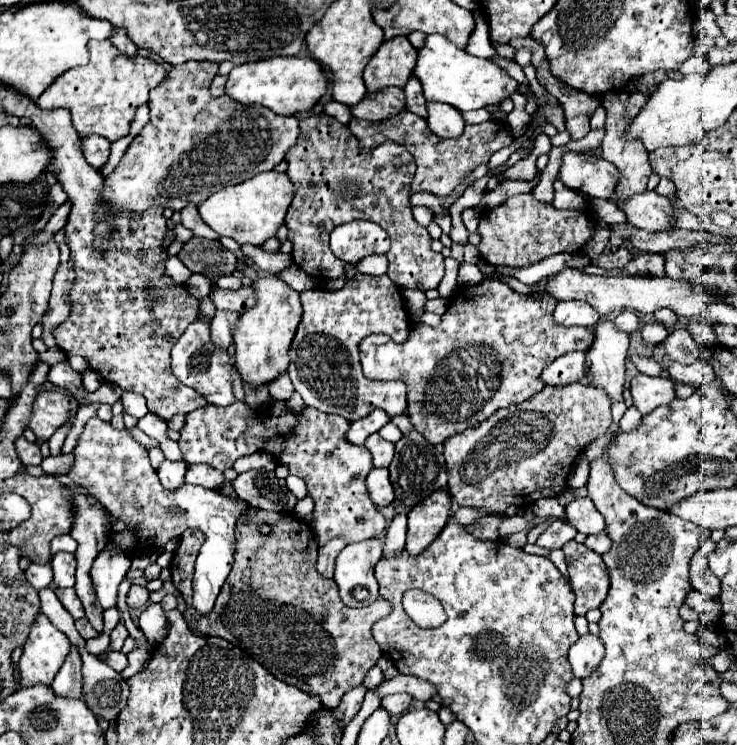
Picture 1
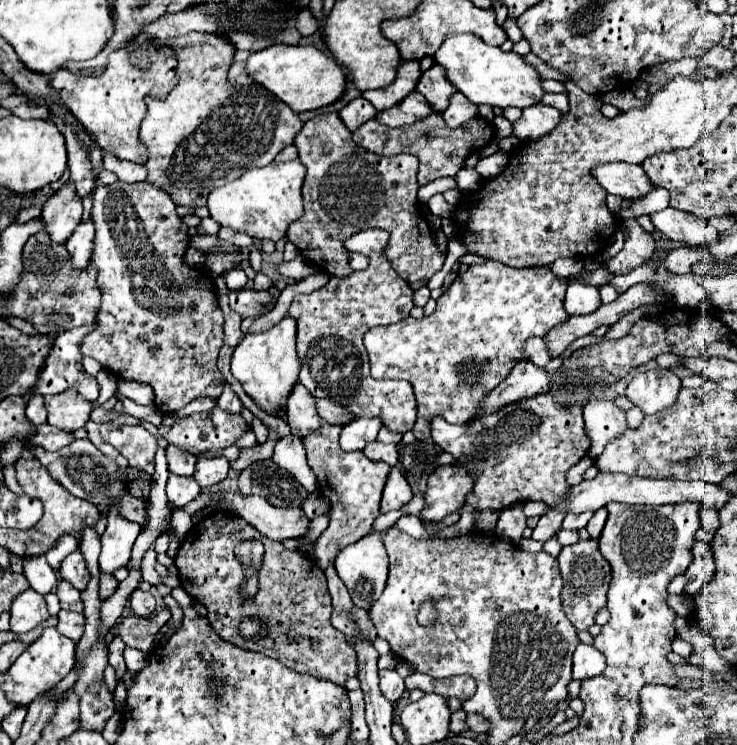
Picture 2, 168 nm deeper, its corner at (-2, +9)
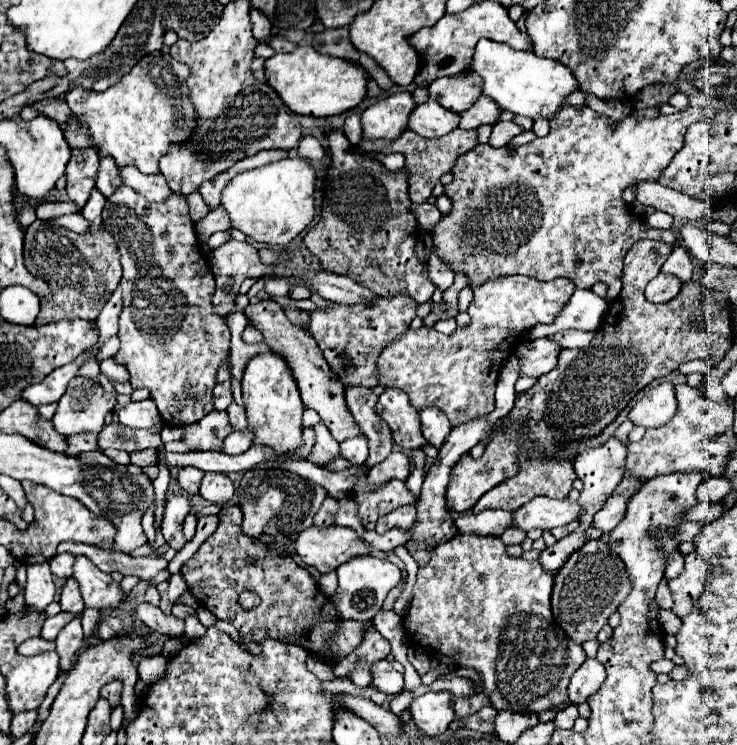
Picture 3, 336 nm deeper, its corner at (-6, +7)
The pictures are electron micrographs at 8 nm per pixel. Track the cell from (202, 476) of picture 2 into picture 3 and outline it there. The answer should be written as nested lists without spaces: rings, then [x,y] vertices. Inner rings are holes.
[[[207,472],[201,482],[201,496],[211,504],[225,504],[231,500],[235,488],[227,474]]]

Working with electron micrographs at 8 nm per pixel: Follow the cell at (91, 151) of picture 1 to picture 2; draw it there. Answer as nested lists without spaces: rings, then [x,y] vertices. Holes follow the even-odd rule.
[[[103,152],[103,166],[105,166],[105,170],[117,174],[119,180],[129,182],[129,184],[143,182],[145,176],[147,176],[147,170],[141,164],[125,162],[125,160],[117,158],[115,154],[109,154],[109,152]]]

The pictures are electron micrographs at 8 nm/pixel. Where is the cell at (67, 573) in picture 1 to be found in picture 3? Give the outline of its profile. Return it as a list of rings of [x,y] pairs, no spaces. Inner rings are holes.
[[[77,556],[73,576],[81,586],[85,608],[119,608],[127,600],[127,594],[121,590],[119,582],[115,582],[111,574],[101,572],[85,556]]]

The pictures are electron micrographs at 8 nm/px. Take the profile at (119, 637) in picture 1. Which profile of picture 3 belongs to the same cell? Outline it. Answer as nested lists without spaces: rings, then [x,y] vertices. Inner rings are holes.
[[[113,680],[111,684],[107,684],[103,690],[101,690],[101,698],[109,700],[109,706],[111,708],[117,708],[121,704],[121,682],[119,680]]]

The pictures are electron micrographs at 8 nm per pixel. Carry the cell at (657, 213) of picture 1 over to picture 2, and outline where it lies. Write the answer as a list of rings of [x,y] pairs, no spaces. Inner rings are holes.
[[[671,206],[651,214],[651,222],[667,238],[689,246],[711,246],[719,238],[719,232],[707,220]]]

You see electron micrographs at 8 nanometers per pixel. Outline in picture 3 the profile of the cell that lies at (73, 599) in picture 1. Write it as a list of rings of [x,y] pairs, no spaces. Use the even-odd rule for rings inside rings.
[[[69,578],[67,584],[63,586],[59,604],[61,604],[61,610],[73,612],[73,614],[81,614],[85,610],[83,600],[81,600],[81,592],[79,592],[79,584],[75,578]]]

